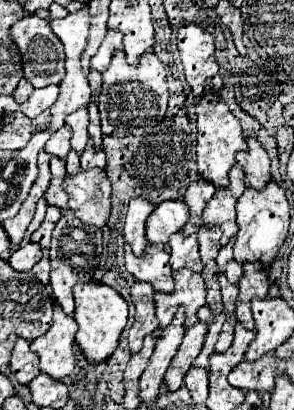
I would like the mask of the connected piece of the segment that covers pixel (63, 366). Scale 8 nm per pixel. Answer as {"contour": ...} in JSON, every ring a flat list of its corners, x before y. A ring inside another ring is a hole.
{"contour":[[54,303,54,323,42,337,30,343,30,349,40,357,40,371,54,377,56,381,68,377,76,365,74,359,74,335,76,321,66,315,58,303]]}

